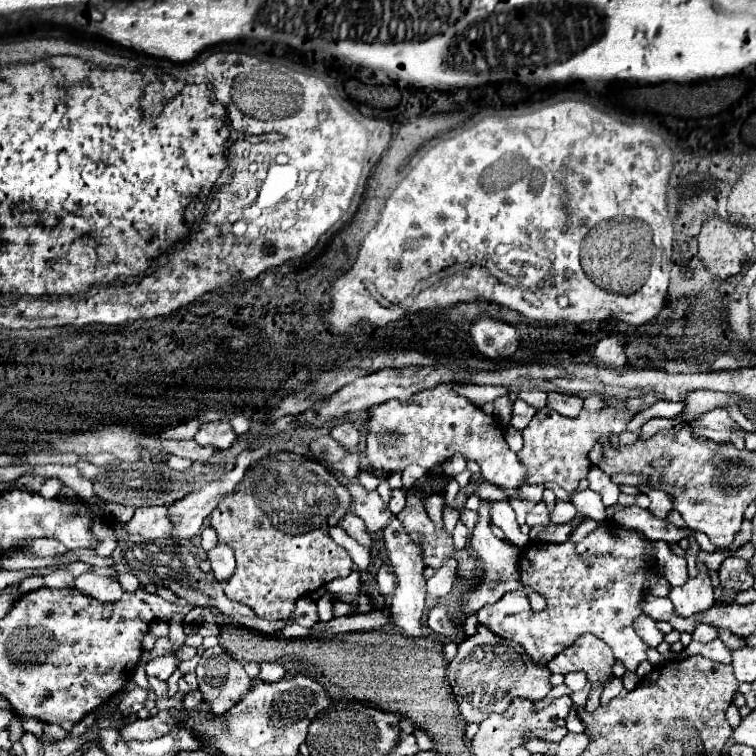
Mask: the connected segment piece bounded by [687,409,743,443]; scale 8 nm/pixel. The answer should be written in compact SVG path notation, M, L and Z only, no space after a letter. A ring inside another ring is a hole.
M711 409L705 415L697 417L695 421L687 423L687 427L693 433L719 441L719 443L727 443L731 433L739 433L743 437L743 429L729 417L729 413L725 409ZM731 427L735 427L735 431L731 431Z

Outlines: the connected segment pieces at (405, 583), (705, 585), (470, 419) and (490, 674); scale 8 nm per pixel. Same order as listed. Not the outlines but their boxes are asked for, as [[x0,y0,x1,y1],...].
[[383,519,425,639],[669,573,715,617],[367,385,525,487],[447,625,549,723]]

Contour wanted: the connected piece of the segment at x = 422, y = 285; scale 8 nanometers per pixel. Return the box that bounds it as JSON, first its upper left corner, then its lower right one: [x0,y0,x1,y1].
[323,99,673,333]

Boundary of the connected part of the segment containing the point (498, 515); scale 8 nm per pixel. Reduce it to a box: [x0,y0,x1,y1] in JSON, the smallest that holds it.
[491,501,531,547]

